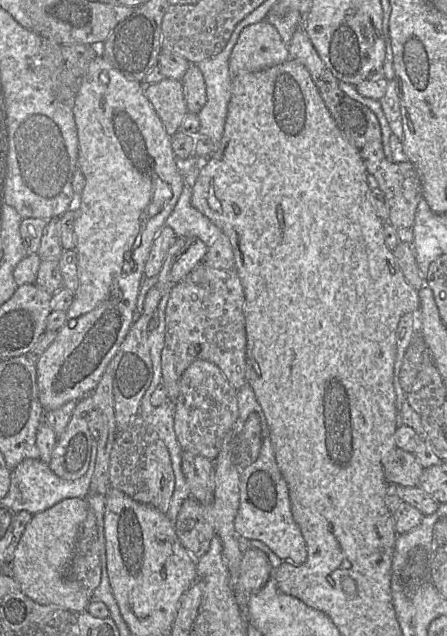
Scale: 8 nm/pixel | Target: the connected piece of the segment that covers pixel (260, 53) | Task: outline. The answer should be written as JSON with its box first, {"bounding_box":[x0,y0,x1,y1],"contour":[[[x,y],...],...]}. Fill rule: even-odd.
{"bounding_box":[229,20,289,76],"contour":[[[267,20],[249,25],[240,34],[229,59],[232,76],[257,72],[289,59],[288,46]]]}

